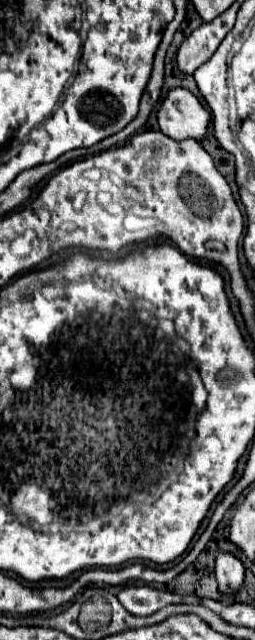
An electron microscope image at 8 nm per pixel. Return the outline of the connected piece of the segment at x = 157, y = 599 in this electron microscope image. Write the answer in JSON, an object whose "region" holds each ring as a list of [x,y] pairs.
{"region":[[[127,586],[117,598],[127,612],[133,612],[133,616],[155,614],[169,604],[201,604],[197,596],[177,596],[171,592],[153,590],[149,586]]]}

